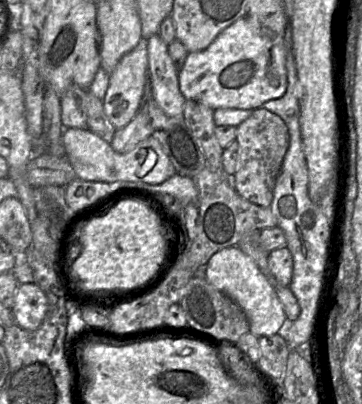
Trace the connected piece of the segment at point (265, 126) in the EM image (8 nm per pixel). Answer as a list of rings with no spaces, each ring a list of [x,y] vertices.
[[[259,107],[237,127],[239,144],[238,170],[233,175],[233,186],[243,198],[262,207],[270,207],[273,191],[283,159],[289,148],[289,131],[277,114]]]

